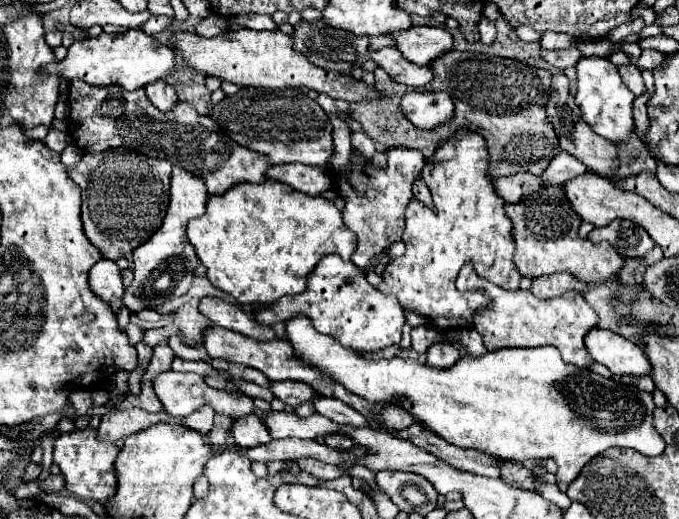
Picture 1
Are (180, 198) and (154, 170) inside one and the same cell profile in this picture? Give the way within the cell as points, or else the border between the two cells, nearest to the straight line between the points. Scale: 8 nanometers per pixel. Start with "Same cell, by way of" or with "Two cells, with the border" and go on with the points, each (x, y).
Two cells, with the border (132, 252), (137, 246), (148, 241), (159, 230), (165, 219), (170, 202), (170, 183), (174, 167)

